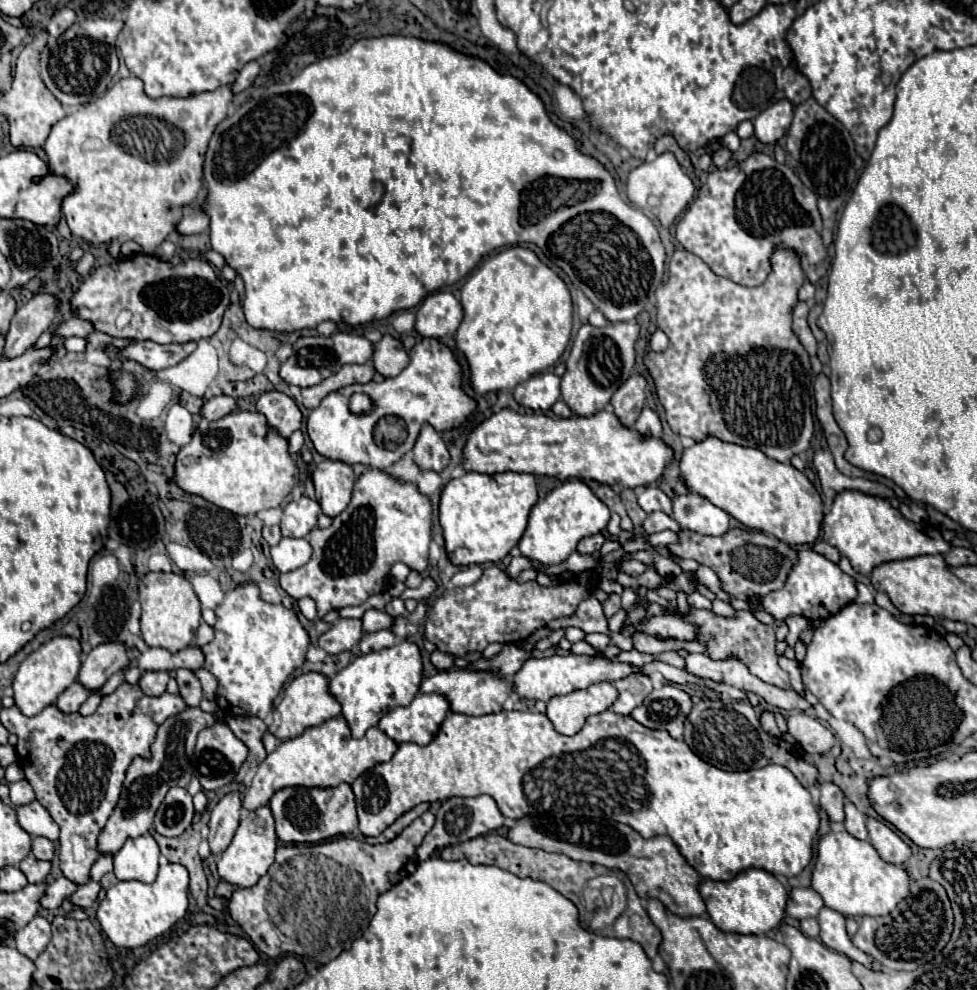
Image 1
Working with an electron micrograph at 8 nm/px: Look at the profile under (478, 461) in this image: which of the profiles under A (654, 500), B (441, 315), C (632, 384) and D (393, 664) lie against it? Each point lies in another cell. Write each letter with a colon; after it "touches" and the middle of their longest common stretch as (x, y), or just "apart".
A: touches (646, 486)
B: apart
C: touches (619, 419)
D: apart

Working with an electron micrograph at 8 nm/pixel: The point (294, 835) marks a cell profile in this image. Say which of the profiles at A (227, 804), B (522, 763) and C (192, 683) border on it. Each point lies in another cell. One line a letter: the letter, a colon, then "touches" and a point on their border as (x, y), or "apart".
A: apart
B: touches (355, 807)
C: apart

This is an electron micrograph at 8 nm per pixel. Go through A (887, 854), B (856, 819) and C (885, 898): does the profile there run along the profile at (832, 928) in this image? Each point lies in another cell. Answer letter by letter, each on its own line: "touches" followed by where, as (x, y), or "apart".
A: apart
B: apart
C: touches (836, 911)

